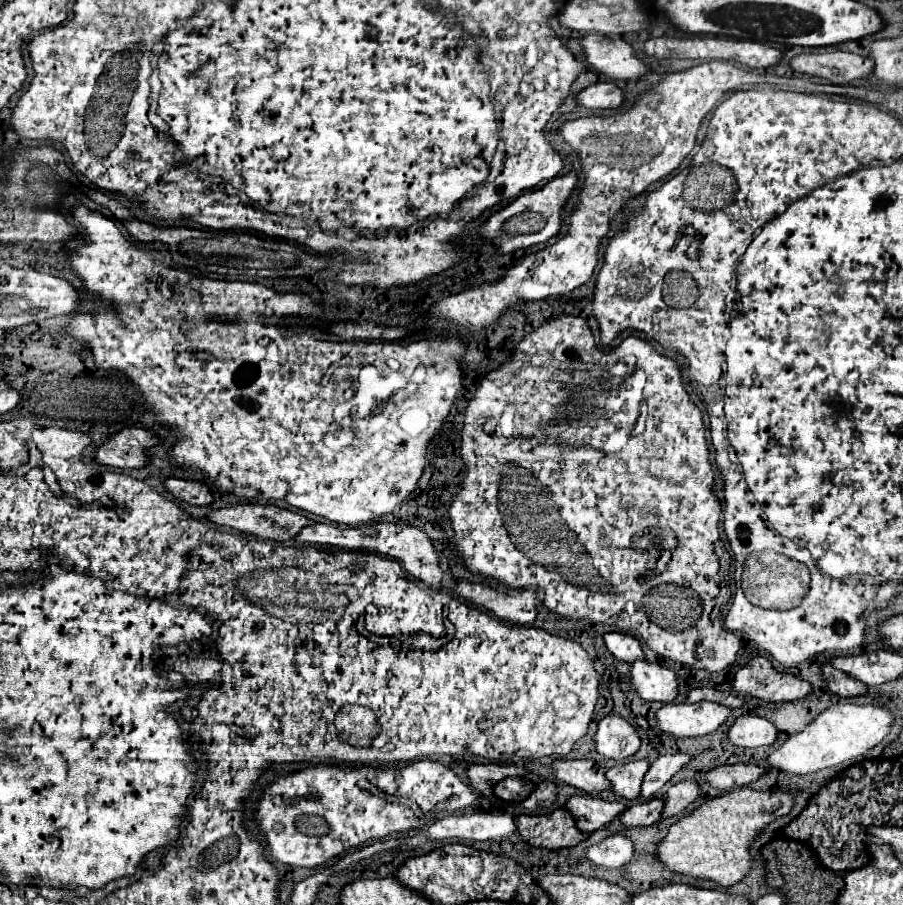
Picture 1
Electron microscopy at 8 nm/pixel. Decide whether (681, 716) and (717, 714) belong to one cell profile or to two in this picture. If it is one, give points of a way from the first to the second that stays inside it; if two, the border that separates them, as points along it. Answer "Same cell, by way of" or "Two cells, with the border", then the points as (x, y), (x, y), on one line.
Same cell, by way of (693, 719)

